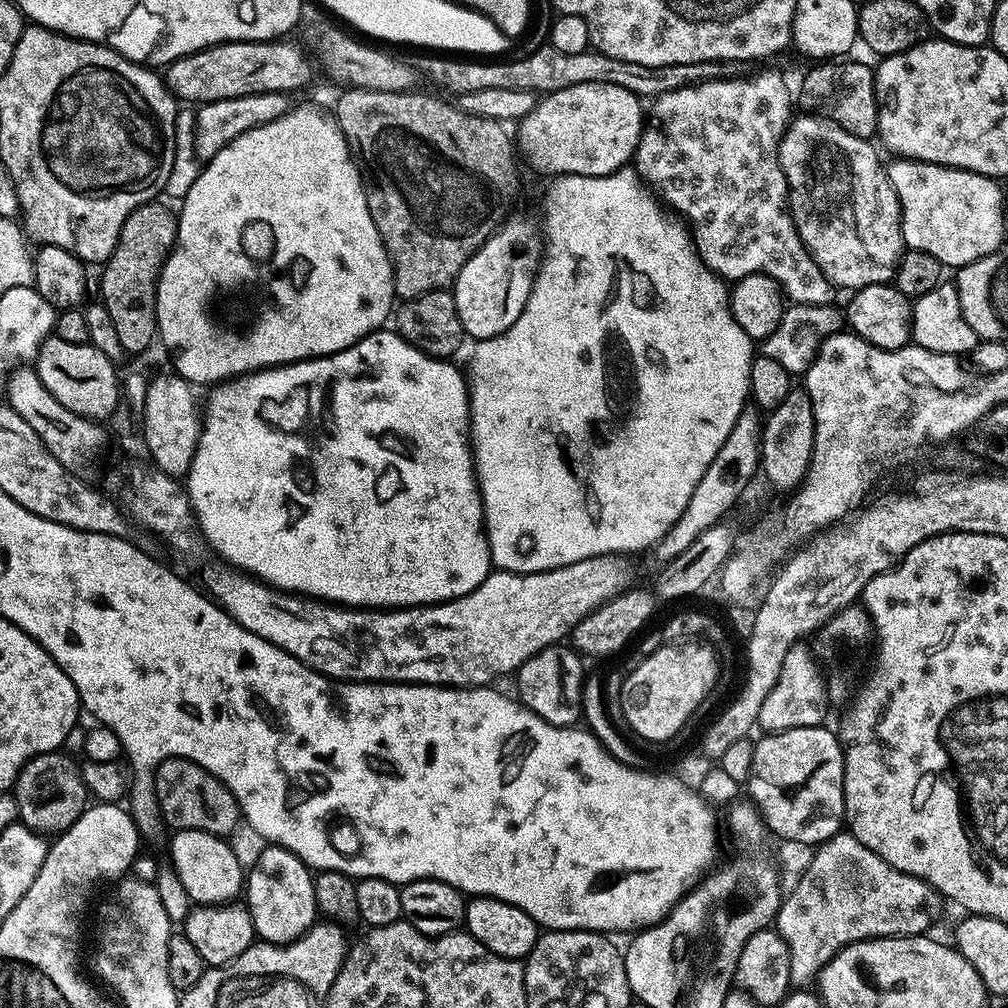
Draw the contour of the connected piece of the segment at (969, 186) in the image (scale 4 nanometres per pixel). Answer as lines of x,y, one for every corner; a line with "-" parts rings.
896,158
891,162
886,171
900,203
904,243
911,251
930,254
941,266
949,264
955,270
1005,243
1004,202
993,177
921,160

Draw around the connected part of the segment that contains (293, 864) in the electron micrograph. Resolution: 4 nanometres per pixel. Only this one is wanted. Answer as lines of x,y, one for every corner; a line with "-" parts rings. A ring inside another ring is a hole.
264,846
256,856
256,865
246,872
246,907
261,941
289,944
303,936
318,920
314,898
314,872
290,850

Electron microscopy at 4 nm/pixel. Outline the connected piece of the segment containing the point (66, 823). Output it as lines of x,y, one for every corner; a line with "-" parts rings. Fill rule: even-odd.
63,750
38,754
25,762
16,775
14,795
19,823
41,834
65,832
90,804
88,787
80,777
80,764

